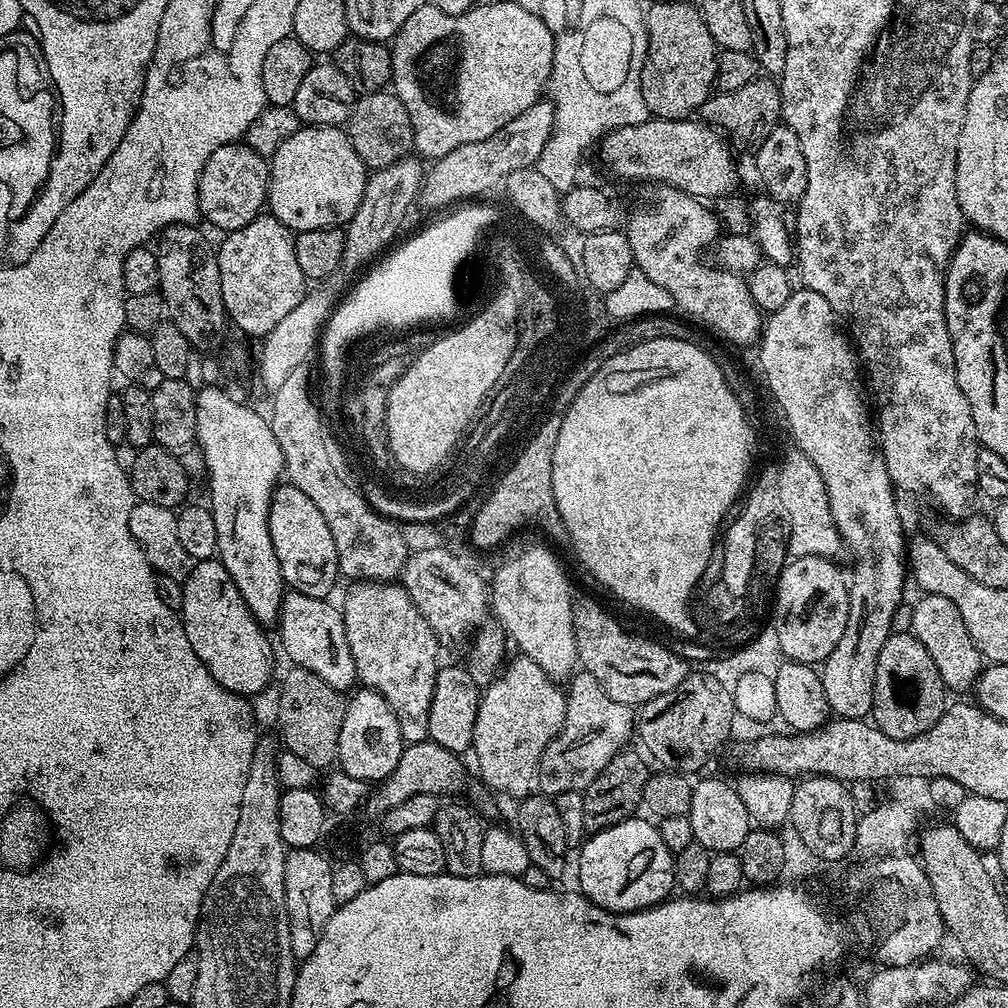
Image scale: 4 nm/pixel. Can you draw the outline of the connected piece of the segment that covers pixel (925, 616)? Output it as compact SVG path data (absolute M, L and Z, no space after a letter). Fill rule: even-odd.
M941 596L919 597L917 604L911 605L913 636L926 646L926 654L934 658L934 666L938 666L938 674L942 674L945 689L964 692L973 687L980 679L982 671L982 657L974 642L970 638L970 630L966 630L966 622L962 622L962 614L958 614L958 606L950 602L950 598Z

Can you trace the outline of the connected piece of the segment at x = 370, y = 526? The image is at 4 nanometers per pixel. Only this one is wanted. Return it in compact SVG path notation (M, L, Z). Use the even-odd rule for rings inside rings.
M301 366L290 370L290 374L282 382L282 386L278 386L271 393L272 396L272 412L270 411L270 423L274 430L274 438L278 438L278 446L284 455L284 472L286 473L287 483L294 485L298 490L302 490L302 494L306 494L306 498L310 498L310 502L314 502L314 506L318 506L322 518L326 518L326 526L330 526L330 535L334 537L334 550L338 550L338 566L340 567L340 576L348 580L355 581L383 581L392 582L399 577L400 572L404 568L406 559L406 551L404 552L404 536L399 532L397 525L387 516L373 511L369 503L367 495L355 484L357 481L351 471L349 472L330 472L328 468L334 468L334 462L328 458L330 454L330 446L326 446L326 442L330 442L330 437L324 434L322 430L324 418L322 409L318 403L317 397L314 395L314 386L308 381L307 367ZM300 458L310 458L310 462L314 462L316 466L324 466L326 472L300 472L302 468L302 460Z

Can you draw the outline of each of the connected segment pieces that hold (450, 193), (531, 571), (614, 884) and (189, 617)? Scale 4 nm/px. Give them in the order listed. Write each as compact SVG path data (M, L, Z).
M541 98L534 106L530 106L530 110L522 110L514 122L506 122L506 126L502 126L502 130L490 138L458 146L458 150L450 150L450 154L435 161L427 169L420 186L419 207L451 209L461 202L480 198L488 185L507 181L514 170L533 167L550 138L553 126L554 110L551 101Z
M530 548L516 558L506 561L495 572L494 580L490 582L490 608L505 635L511 641L514 640L521 655L538 663L538 666L557 682L563 681L562 678L569 679L578 664L576 635L573 633L574 595L572 596L571 590L559 560L544 548Z
M629 818L603 828L601 832L593 832L578 848L580 854L579 891L590 902L611 912L641 912L644 908L652 908L655 904L661 904L669 899L676 888L674 853L666 846L666 842L662 842L659 827L651 819L636 819Z
M216 558L193 563L192 572L182 585L184 597L178 615L184 622L190 646L194 646L194 654L202 658L206 670L210 670L212 677L226 690L245 698L258 695L272 680L272 644L264 633L267 631L250 614L242 594L238 594L238 586L234 586L234 578L230 578L226 566L222 566Z

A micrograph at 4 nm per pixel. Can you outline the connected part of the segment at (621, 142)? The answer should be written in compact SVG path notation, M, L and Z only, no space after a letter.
M650 118L638 126L622 126L621 128L615 128L613 132L607 133L607 135L599 141L598 149L599 148L601 162L604 163L605 166L620 180L653 180L653 185L677 188L678 190L682 190L686 194L695 196L705 202L712 202L719 197L729 195L729 193L735 189L732 187L736 184L736 164L732 161L731 150L733 151L733 149L730 147L729 141L725 139L717 129L713 128L712 125L703 123L696 118L685 118L683 120L658 120Z

